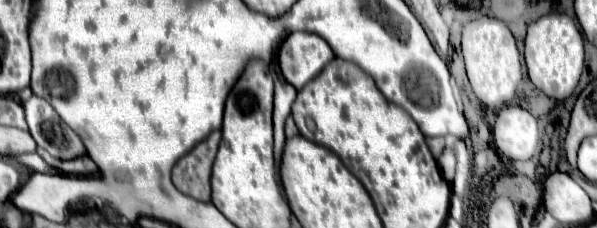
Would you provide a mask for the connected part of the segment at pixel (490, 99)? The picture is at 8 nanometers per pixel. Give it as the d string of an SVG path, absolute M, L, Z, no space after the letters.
M482 16L482 18L468 22L462 30L462 56L464 56L464 64L466 64L472 90L484 106L502 108L514 98L516 88L522 80L520 52L516 48L516 40L512 32L502 20Z

